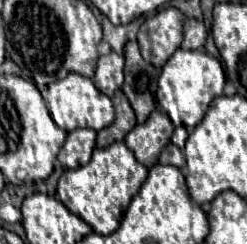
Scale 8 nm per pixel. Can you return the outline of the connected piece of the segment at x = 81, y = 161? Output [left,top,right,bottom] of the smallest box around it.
[59,128,97,170]

